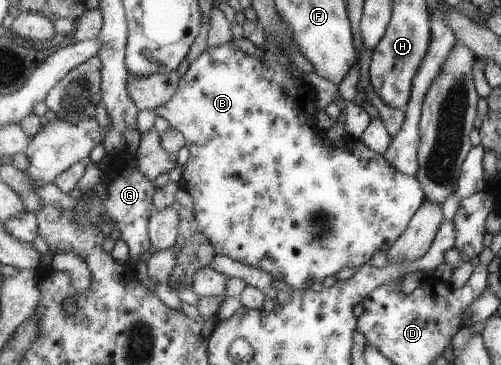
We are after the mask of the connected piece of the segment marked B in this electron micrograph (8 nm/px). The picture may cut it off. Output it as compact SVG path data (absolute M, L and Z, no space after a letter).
M232 41L219 46L207 46L203 53L188 65L185 74L179 77L179 86L172 98L155 107L155 114L165 119L172 129L179 131L186 142L189 158L181 167L180 187L193 199L192 213L198 230L215 249L216 255L260 269L268 273L272 281L281 280L295 291L309 289L315 281L335 275L341 268L359 268L369 263L376 251L387 252L387 249L404 234L413 215L424 204L424 191L415 176L403 175L396 171L383 156L365 147L359 138L355 139L345 134L338 141L327 139L325 131L316 128L313 123L316 109L313 104L312 87L305 82L303 74L299 76L289 73L289 69L295 67L283 51L269 48L263 51L263 59L255 59L239 51Z

